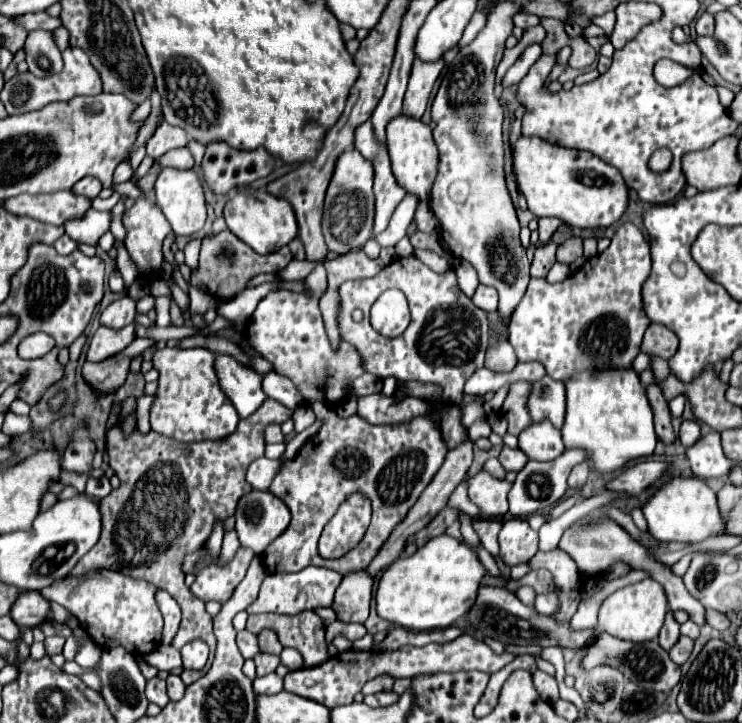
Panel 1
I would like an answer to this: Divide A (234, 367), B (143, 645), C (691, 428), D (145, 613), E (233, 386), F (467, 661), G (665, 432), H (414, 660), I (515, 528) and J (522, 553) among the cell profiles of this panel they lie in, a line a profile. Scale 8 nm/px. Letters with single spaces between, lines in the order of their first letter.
A E
B D
C
F H
G
I J

